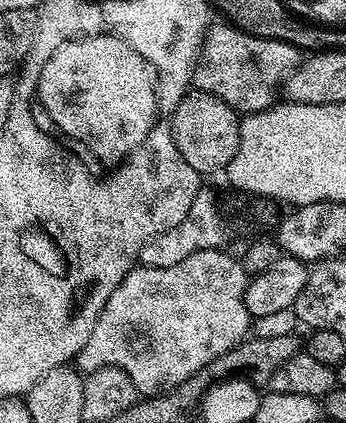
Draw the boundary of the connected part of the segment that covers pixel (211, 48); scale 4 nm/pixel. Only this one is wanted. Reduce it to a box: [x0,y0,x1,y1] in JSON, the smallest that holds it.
[190,25,301,113]

